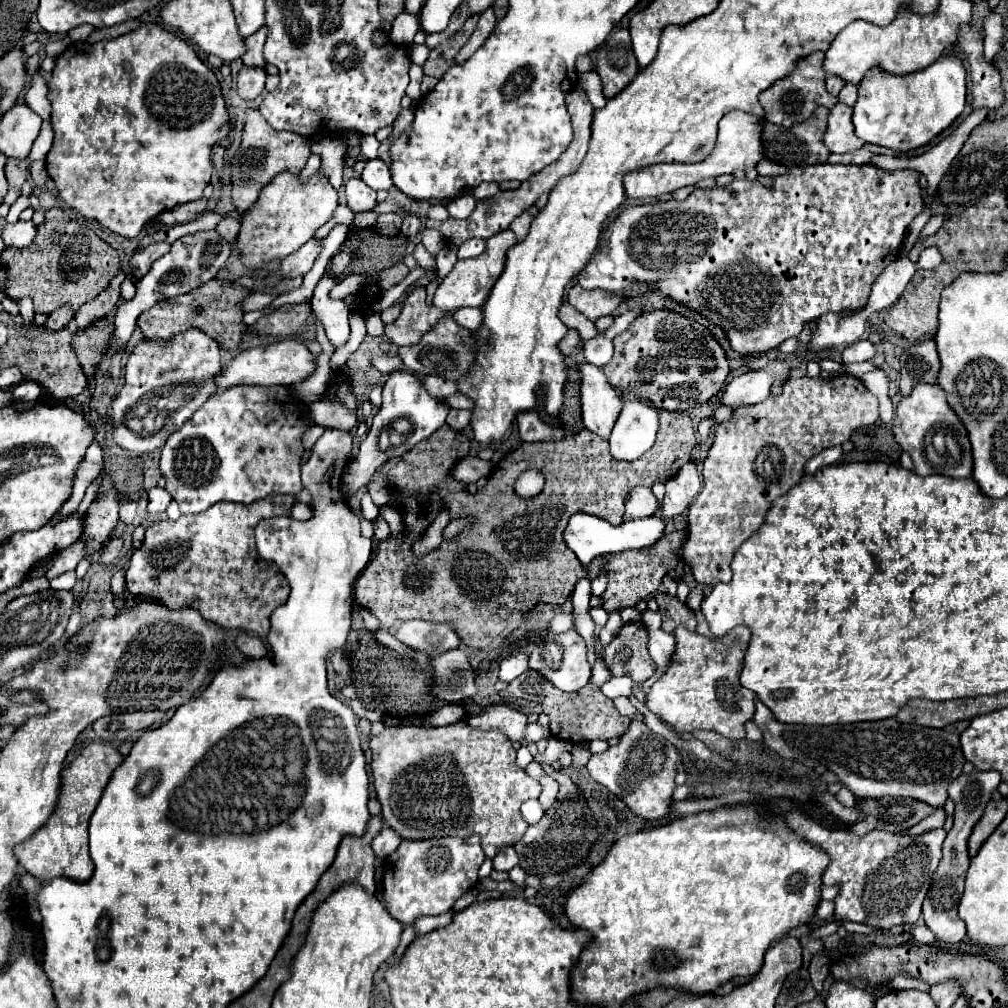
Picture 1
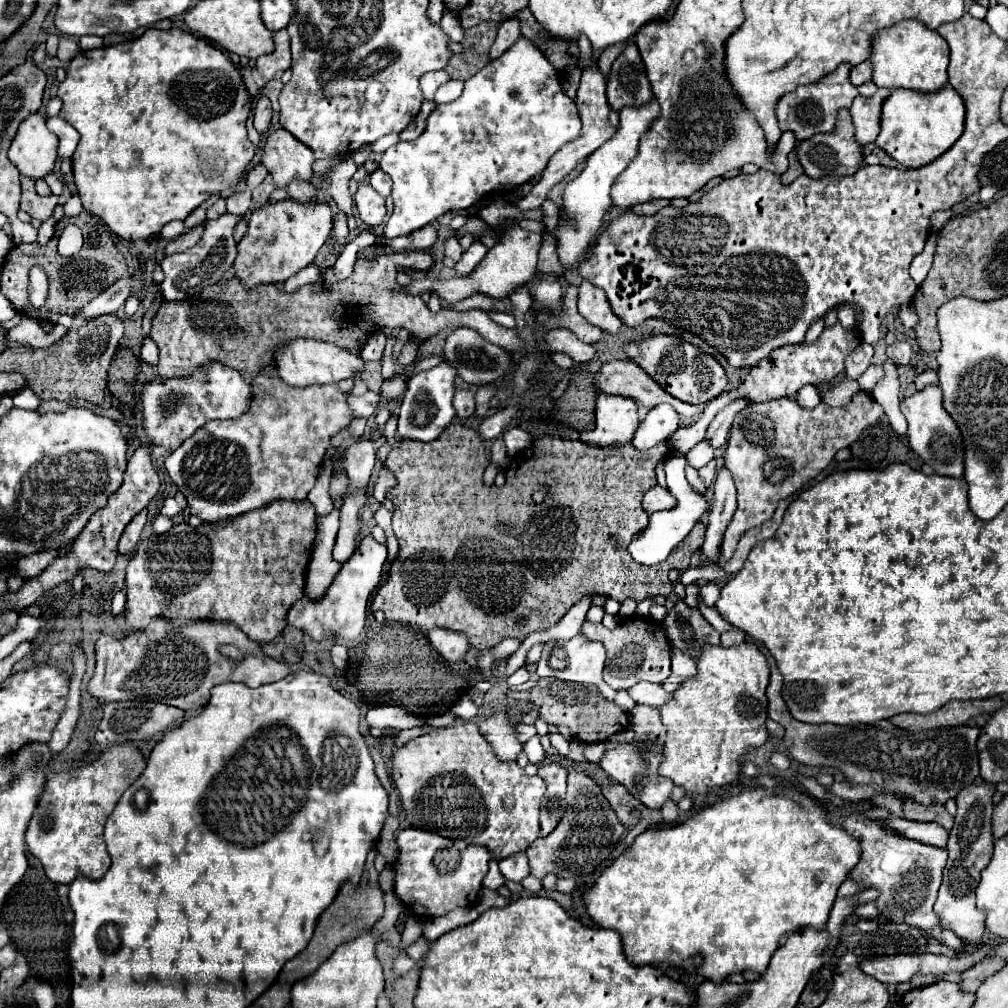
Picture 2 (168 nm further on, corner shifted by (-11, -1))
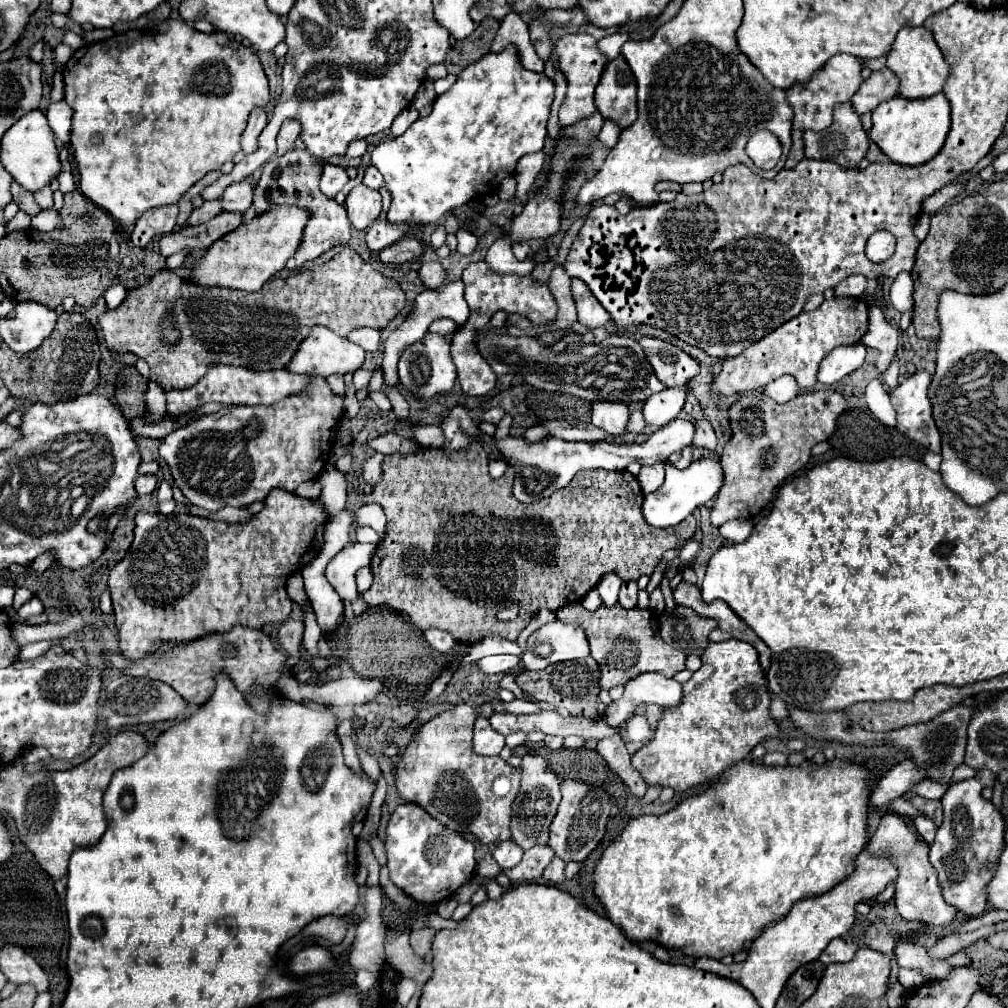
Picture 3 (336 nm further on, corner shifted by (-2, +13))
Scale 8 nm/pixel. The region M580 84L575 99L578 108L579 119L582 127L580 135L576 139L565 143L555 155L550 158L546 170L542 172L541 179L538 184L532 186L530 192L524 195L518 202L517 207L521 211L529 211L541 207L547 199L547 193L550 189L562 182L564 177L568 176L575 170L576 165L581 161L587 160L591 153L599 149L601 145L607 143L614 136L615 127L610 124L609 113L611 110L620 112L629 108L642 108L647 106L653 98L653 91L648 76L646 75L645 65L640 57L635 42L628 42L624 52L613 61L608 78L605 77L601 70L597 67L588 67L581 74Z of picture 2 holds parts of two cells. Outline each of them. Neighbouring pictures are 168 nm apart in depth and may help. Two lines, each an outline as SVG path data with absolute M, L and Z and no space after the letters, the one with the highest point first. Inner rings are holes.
M628 42L624 52L613 61L606 95L610 109L616 112L626 107L642 108L652 101L653 91L635 42Z
M588 67L584 69L581 74L580 84L577 91L577 97L575 99L576 107L578 108L579 119L582 127L580 135L576 139L565 143L560 150L556 151L555 155L550 158L546 170L542 172L541 179L538 184L532 186L530 192L524 195L518 202L517 207L521 211L529 211L541 207L544 201L547 199L547 193L550 189L562 182L564 177L568 176L575 170L576 165L581 161L587 160L591 153L594 153L596 149L599 149L601 145L607 143L612 136L614 136L615 127L610 124L609 113L611 109L607 102L607 77L597 67Z

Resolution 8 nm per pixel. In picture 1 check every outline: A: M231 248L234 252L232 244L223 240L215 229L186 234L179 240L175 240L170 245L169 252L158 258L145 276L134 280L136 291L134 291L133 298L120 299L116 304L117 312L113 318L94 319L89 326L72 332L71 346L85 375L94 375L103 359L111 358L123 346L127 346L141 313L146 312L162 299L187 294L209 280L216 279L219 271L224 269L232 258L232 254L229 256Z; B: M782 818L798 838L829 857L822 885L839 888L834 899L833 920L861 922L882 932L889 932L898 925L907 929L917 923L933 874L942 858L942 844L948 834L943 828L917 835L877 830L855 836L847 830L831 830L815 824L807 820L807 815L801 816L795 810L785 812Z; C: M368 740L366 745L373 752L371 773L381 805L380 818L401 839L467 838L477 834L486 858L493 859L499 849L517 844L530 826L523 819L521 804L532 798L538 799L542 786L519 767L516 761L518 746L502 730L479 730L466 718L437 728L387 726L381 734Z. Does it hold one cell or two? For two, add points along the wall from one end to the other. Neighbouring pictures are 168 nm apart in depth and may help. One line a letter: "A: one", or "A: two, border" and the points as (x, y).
A: two, border (112, 318), (112, 329), (104, 347), (103, 358)
B: one
C: one

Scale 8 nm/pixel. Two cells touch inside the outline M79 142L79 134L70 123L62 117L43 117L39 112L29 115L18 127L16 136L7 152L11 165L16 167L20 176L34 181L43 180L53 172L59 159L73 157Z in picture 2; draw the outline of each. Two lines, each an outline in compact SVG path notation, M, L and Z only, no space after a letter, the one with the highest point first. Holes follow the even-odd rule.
M37 112L20 123L7 157L20 176L34 181L43 180L53 172L60 159L58 146L59 140L49 131L46 118Z
M59 116L47 117L46 125L59 140L58 157L60 159L73 157L79 142L78 131Z

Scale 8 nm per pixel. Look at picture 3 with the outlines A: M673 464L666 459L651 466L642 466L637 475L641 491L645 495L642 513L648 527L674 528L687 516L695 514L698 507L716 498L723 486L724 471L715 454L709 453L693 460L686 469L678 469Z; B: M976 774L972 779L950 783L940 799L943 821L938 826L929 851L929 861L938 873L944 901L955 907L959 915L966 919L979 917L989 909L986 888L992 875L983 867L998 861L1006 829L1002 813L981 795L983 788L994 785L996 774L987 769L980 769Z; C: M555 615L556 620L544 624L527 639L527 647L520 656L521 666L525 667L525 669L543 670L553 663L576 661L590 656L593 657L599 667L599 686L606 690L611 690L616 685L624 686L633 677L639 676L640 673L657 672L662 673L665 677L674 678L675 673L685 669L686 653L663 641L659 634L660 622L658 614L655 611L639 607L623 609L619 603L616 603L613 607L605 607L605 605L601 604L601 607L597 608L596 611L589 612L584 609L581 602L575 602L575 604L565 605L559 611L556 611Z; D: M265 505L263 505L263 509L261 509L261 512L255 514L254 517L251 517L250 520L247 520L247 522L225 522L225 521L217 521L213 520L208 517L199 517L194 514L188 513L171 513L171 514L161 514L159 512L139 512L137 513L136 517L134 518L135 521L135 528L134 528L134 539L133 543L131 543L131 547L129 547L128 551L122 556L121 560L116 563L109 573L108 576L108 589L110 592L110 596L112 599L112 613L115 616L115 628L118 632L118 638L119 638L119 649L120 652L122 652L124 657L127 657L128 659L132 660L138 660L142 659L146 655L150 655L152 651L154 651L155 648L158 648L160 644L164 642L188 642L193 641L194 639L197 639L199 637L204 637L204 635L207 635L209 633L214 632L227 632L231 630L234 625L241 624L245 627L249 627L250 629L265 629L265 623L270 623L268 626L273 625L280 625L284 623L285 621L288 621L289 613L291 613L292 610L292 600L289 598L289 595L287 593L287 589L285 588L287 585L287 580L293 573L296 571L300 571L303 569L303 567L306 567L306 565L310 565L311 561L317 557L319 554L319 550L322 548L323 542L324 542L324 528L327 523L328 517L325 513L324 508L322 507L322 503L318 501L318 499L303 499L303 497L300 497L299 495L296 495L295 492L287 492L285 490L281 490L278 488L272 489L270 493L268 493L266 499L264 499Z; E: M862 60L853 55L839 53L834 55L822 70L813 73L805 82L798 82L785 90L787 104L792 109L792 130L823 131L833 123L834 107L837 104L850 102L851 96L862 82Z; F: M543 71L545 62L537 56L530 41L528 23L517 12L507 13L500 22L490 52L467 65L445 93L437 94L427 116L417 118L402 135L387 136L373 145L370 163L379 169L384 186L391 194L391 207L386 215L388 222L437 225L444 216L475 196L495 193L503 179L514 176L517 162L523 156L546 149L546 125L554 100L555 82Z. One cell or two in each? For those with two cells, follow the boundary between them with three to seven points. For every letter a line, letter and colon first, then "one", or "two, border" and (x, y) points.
A: two, border (662, 462), (664, 469), (663, 482), (654, 491), (649, 492), (645, 496)
B: one
C: two, border (556, 620), (577, 623), (583, 628), (590, 655)
D: one
E: one
F: two, border (490, 52), (499, 52), (512, 44), (525, 67), (531, 71), (542, 72)

